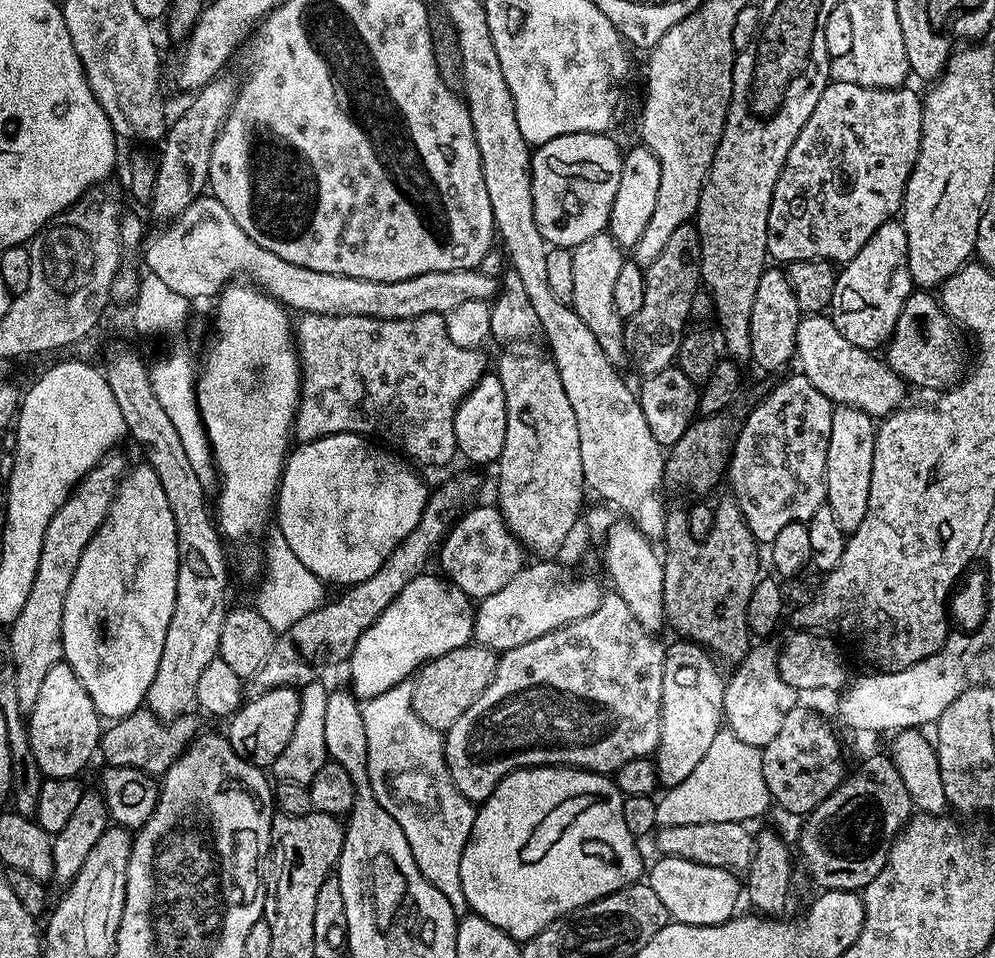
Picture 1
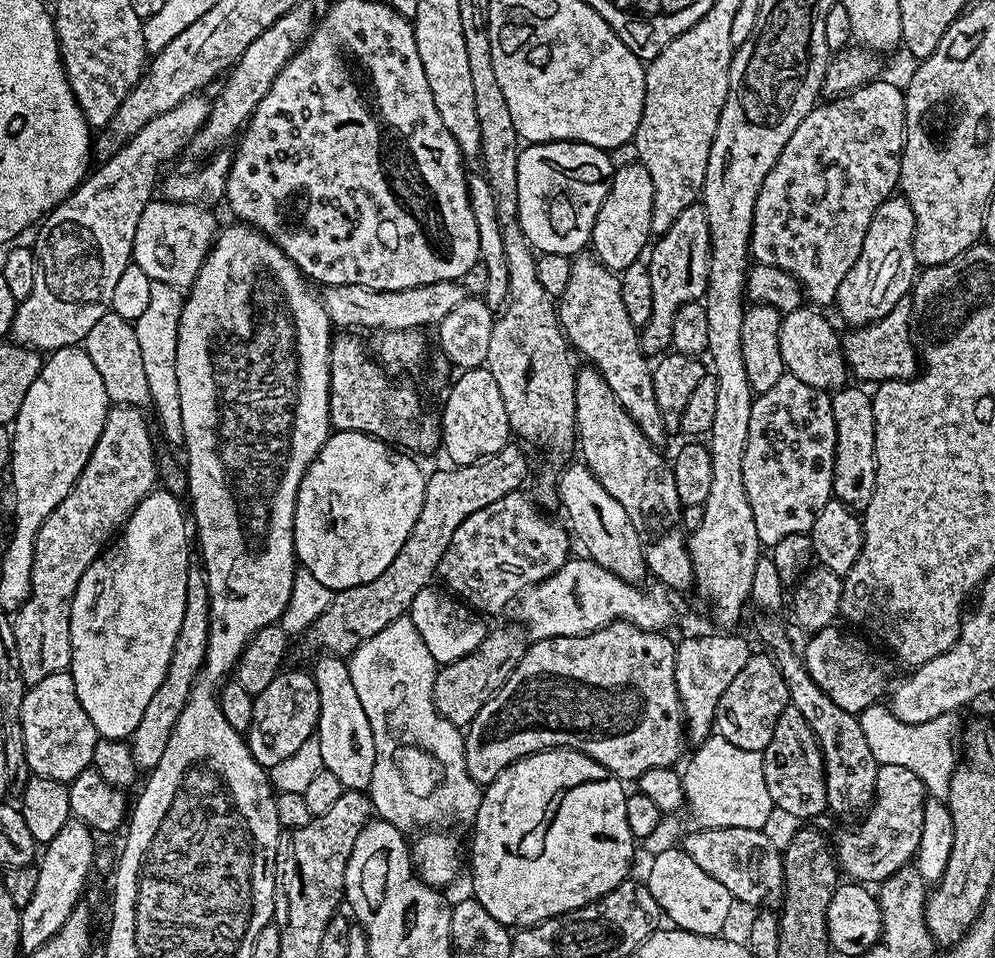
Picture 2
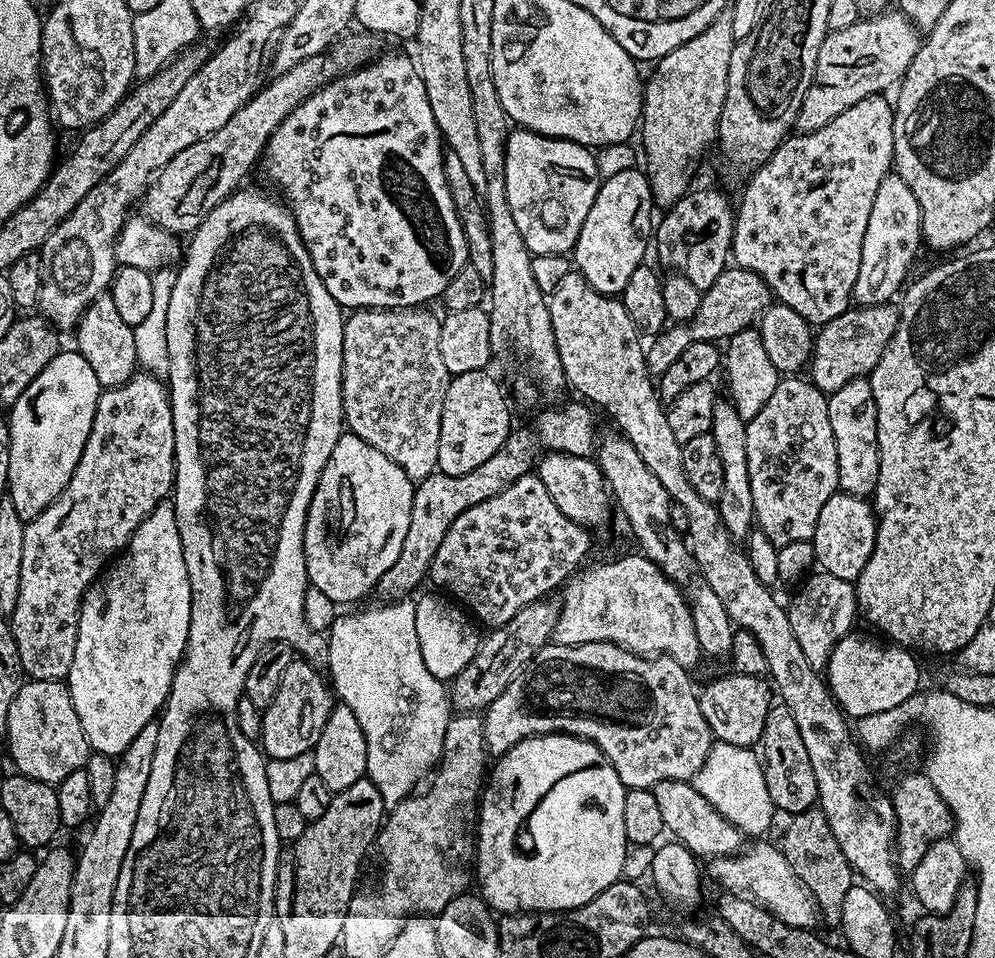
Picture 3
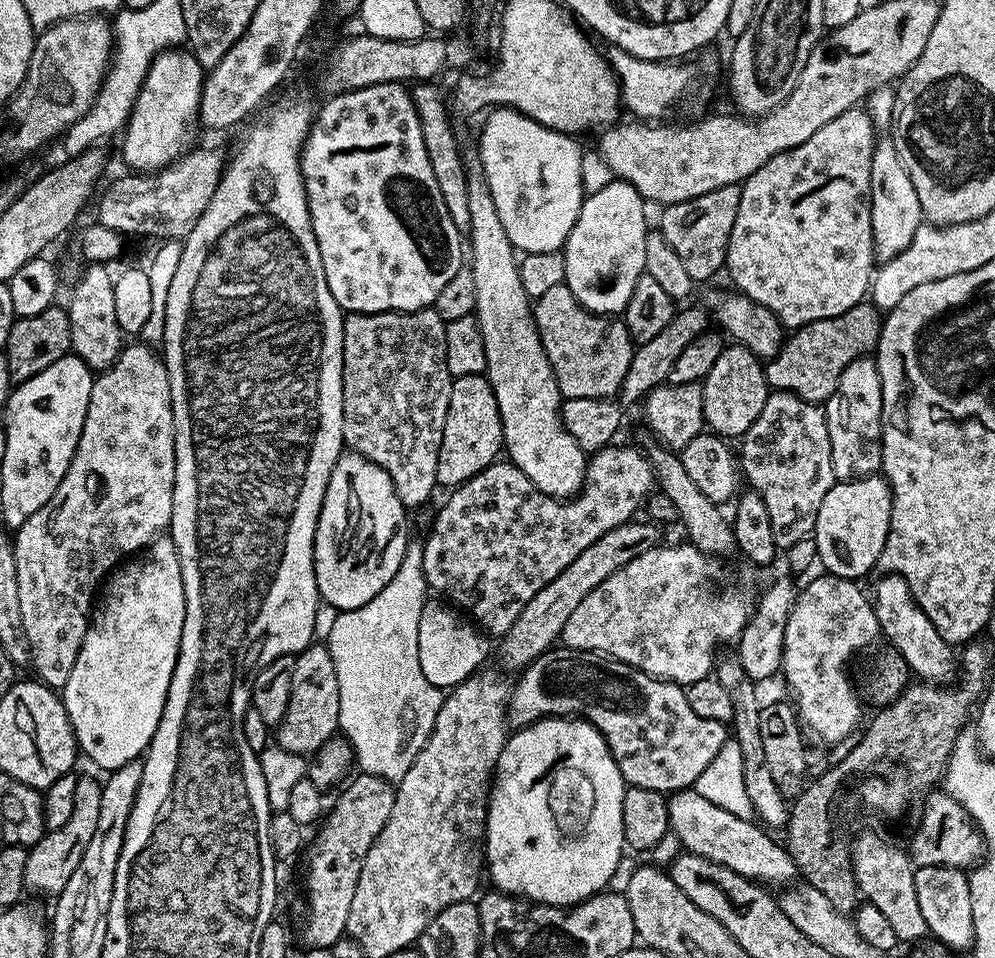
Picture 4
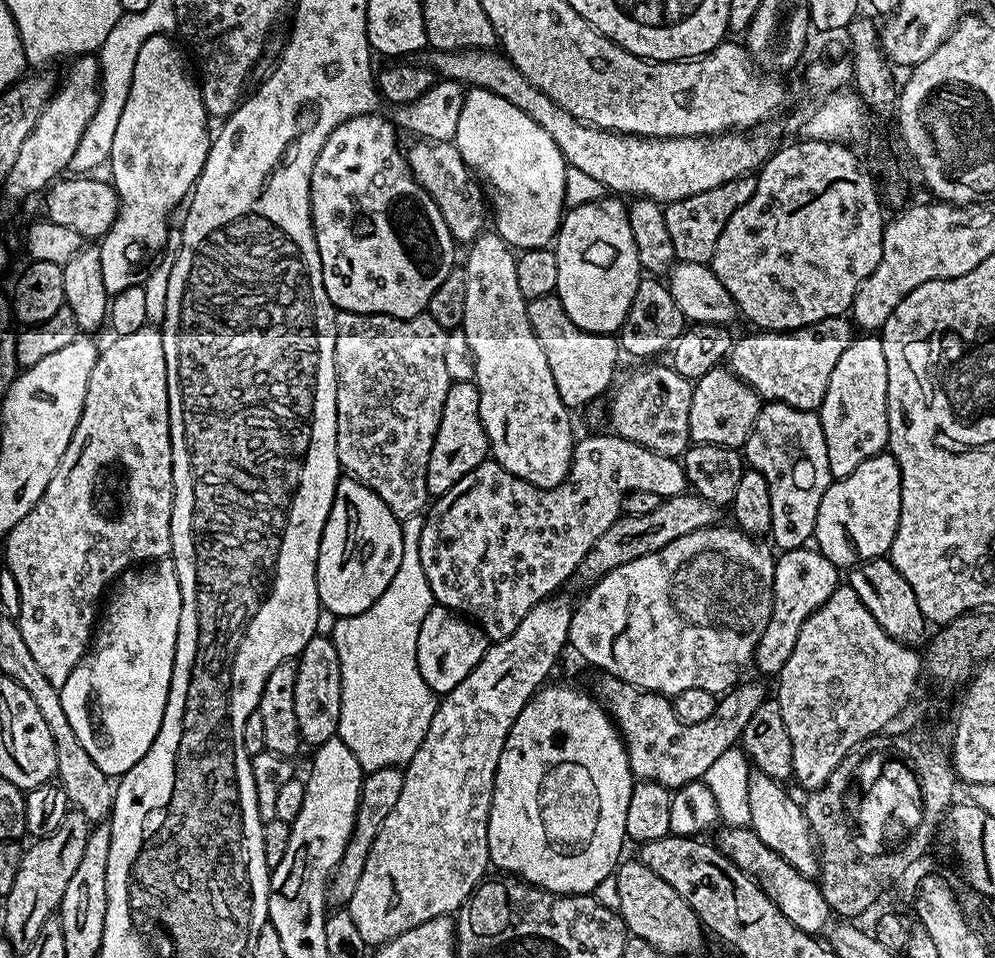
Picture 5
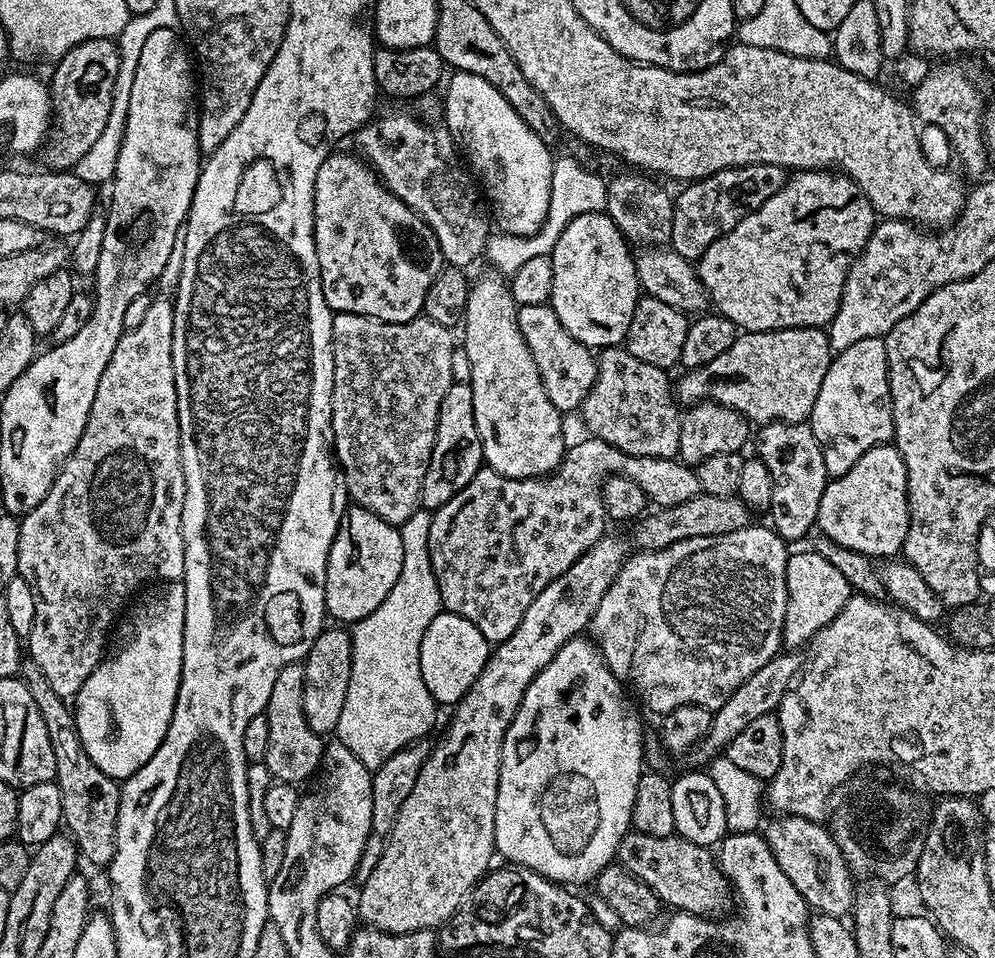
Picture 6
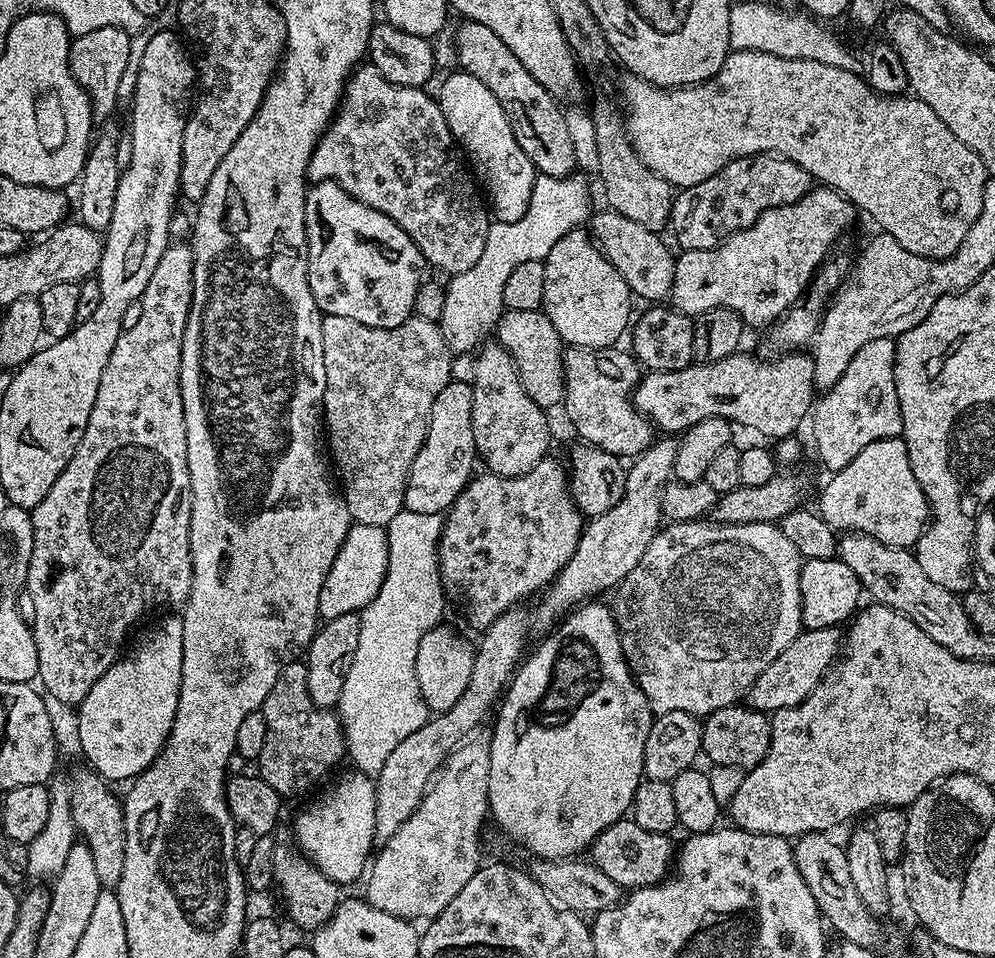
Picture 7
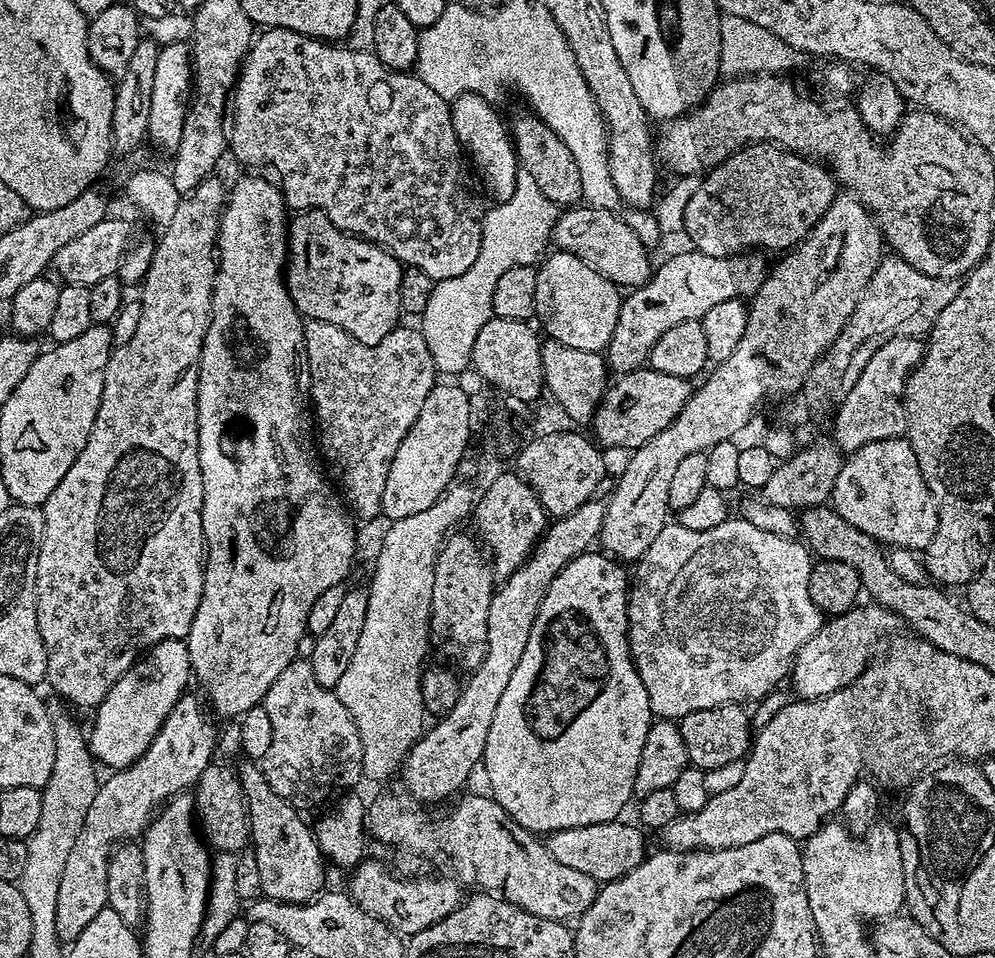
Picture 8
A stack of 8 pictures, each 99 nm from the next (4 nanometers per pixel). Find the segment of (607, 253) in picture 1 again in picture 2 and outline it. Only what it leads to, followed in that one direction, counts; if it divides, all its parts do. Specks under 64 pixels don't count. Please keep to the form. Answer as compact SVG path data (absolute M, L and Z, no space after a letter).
M580 254L572 260L570 282L566 282L566 290L558 297L558 315L560 327L564 329L564 335L568 337L568 343L577 353L585 356L587 363L598 370L598 374L606 380L606 386L614 392L614 398L634 418L634 422L646 434L651 444L663 445L663 440L670 436L669 429L664 427L662 416L658 410L658 402L654 402L654 386L652 385L653 365L649 357L645 356L640 348L640 333L630 322L626 315L626 305L622 302L622 286L619 275L611 272L595 255Z

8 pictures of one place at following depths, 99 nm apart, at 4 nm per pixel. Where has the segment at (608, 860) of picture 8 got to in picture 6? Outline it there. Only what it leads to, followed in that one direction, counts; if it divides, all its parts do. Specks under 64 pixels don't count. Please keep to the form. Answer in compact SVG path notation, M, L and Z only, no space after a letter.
M635 830L628 831L616 847L616 860L628 873L650 886L661 905L677 912L715 917L729 911L730 885L720 873L717 857L711 851L675 834L651 837Z

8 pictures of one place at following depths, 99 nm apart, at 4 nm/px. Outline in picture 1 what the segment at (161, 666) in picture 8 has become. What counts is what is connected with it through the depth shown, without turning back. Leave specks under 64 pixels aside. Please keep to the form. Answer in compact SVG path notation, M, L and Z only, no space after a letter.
M137 463L136 469L129 471L120 482L112 509L102 522L102 526L90 538L86 550L82 550L82 558L78 558L78 570L74 570L74 582L70 582L70 590L66 590L66 610L62 614L62 646L64 660L72 667L74 674L86 686L86 694L90 694L90 702L94 702L97 714L105 721L115 722L132 712L141 711L148 699L150 682L154 682L154 673L158 670L158 661L162 658L162 646L166 642L166 629L170 626L170 614L174 614L174 598L178 590L178 542L176 541L176 523L174 514L170 512L170 502L166 502L166 490L162 490L162 482L158 482L158 474L149 464Z

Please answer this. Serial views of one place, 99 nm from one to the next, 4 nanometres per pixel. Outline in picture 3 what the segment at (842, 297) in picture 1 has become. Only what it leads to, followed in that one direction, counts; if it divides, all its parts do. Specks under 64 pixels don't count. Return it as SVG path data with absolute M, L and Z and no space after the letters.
M889 174L882 178L878 194L874 194L870 222L866 222L866 238L862 238L862 266L858 266L858 282L854 282L852 291L853 301L860 306L889 303L892 295L896 291L897 295L905 287L909 279L908 271L916 260L919 248L922 248L922 237L918 198L914 198L914 190L910 190L900 176Z

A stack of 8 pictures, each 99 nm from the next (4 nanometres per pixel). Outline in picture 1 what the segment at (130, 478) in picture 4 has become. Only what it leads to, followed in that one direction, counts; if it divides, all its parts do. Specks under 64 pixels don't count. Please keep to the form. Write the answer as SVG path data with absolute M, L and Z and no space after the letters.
M109 454L99 460L73 488L68 501L57 510L54 518L50 518L46 538L42 538L42 554L38 558L38 574L34 574L34 586L30 586L30 595L26 598L26 606L22 606L22 614L18 614L16 621L10 625L18 706L25 714L34 710L34 702L38 702L38 693L50 666L64 660L62 614L66 610L66 590L70 590L70 582L74 582L74 570L78 570L82 550L86 550L90 538L94 538L108 516L116 491L126 475L124 460L116 455Z

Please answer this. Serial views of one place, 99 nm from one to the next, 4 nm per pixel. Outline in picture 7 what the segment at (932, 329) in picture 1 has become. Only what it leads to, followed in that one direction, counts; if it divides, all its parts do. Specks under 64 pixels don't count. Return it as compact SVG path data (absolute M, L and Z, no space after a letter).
M741 350L718 362L693 362L682 370L641 375L634 403L664 434L683 434L702 418L720 416L733 425L753 428L758 435L769 436L769 441L775 442L799 433L800 423L805 423L814 407L817 392L814 362L807 351L788 350L777 360L759 360Z

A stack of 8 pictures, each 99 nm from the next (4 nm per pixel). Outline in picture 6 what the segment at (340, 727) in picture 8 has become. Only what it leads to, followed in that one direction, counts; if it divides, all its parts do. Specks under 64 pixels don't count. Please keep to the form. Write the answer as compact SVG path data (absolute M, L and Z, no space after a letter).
M303 663L282 666L282 670L278 670L278 678L274 678L274 687L270 689L268 707L263 711L270 722L270 742L266 746L262 762L268 768L273 781L281 784L300 786L304 779L307 781L315 777L324 758L325 741L314 730L310 730L306 714L302 710L303 689Z

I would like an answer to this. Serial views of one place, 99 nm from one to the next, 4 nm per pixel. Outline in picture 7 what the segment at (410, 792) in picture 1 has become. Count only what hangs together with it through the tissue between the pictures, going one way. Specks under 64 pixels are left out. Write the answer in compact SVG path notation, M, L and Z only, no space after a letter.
M407 510L394 514L386 526L388 569L382 590L378 590L375 598L359 613L358 650L354 650L354 662L342 686L338 715L340 725L344 728L347 759L352 759L351 767L366 778L376 777L392 751L430 719L418 686L416 659L418 642L422 642L425 634L443 621L440 620L444 616L444 600L446 601L444 583L440 580L440 535L443 529L444 516L441 514L414 514Z

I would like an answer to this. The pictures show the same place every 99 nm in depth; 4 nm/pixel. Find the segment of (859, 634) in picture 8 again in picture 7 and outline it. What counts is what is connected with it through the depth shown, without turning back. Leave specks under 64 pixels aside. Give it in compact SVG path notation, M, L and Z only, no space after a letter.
M804 628L758 678L748 687L746 704L749 708L755 708L757 712L771 714L789 708L799 706L818 686L821 678L828 673L829 668L836 663L842 652L842 632L835 628Z

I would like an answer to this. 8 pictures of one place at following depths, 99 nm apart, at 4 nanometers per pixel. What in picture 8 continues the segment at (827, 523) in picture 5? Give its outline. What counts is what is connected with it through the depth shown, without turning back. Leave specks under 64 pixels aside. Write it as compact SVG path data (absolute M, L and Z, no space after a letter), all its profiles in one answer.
M899 436L870 442L859 448L857 452L851 453L845 459L842 470L838 474L838 482L834 482L830 504L839 516L846 518L846 522L850 522L850 526L858 526L858 530L870 534L881 545L891 546L893 549L928 548L938 526L936 503L926 486L926 478L922 478L918 458L914 458L914 450L907 438Z

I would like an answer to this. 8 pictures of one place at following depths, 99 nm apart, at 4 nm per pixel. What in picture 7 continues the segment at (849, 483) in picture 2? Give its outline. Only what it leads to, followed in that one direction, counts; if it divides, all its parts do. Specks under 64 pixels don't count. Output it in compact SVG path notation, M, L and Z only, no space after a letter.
M891 336L874 338L866 342L854 358L850 358L850 366L846 366L842 378L838 378L838 382L815 401L810 413L812 440L829 473L850 466L850 462L870 446L870 442L890 440L903 433L898 390L894 382L895 361L896 340Z

